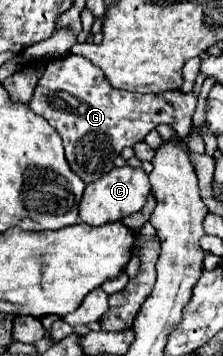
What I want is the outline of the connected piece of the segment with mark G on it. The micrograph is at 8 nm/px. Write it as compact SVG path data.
M66 55L46 63L46 71L40 77L28 107L58 131L72 171L84 183L92 183L114 167L114 159L124 147L140 143L158 123L170 125L182 139L186 139L192 125L192 113L196 109L196 97L205 79L205 75L198 73L190 93L166 91L152 95L120 91L114 89L102 69L94 67L88 59Z

